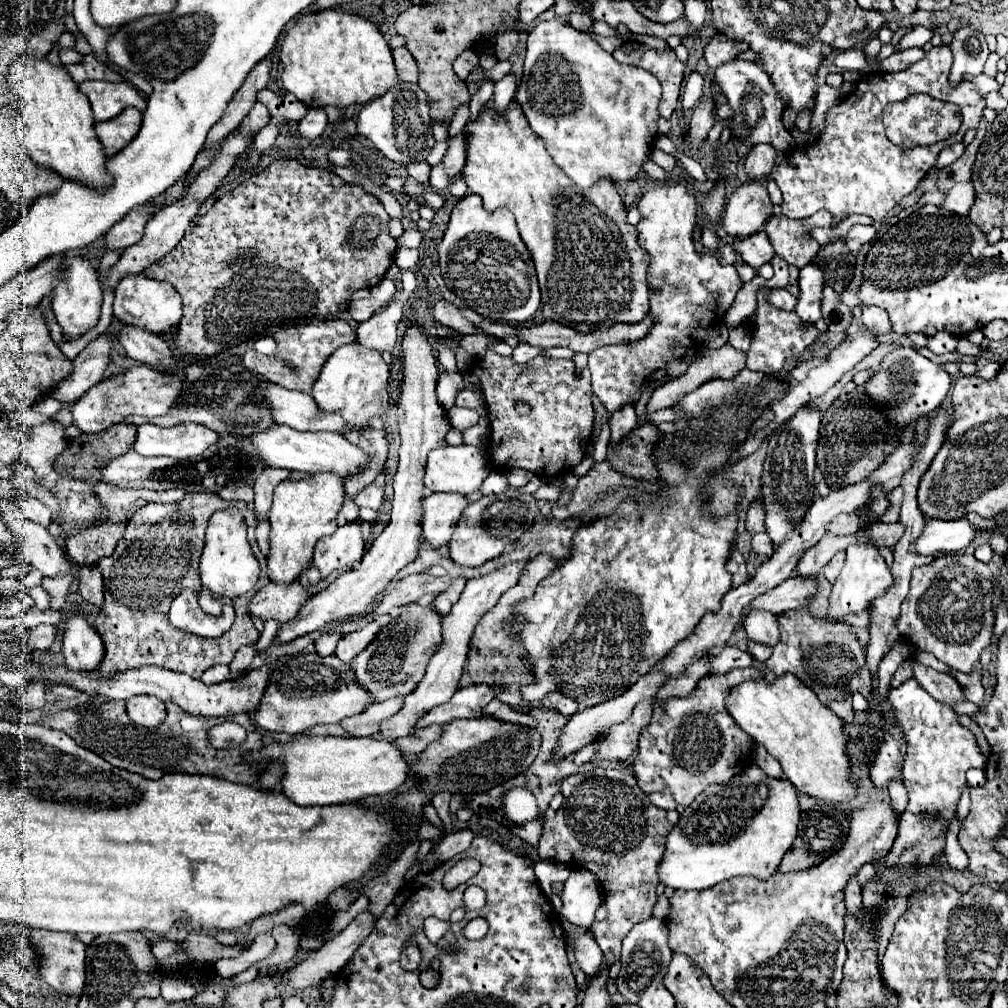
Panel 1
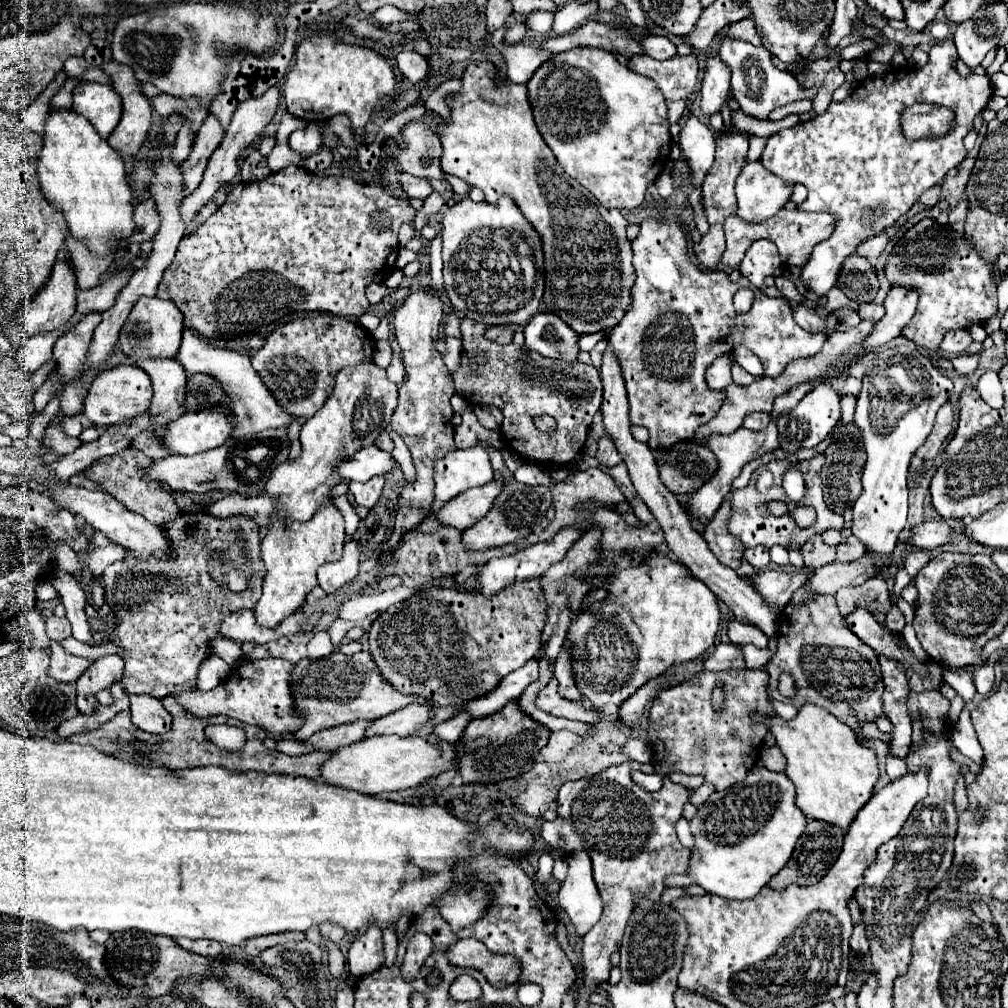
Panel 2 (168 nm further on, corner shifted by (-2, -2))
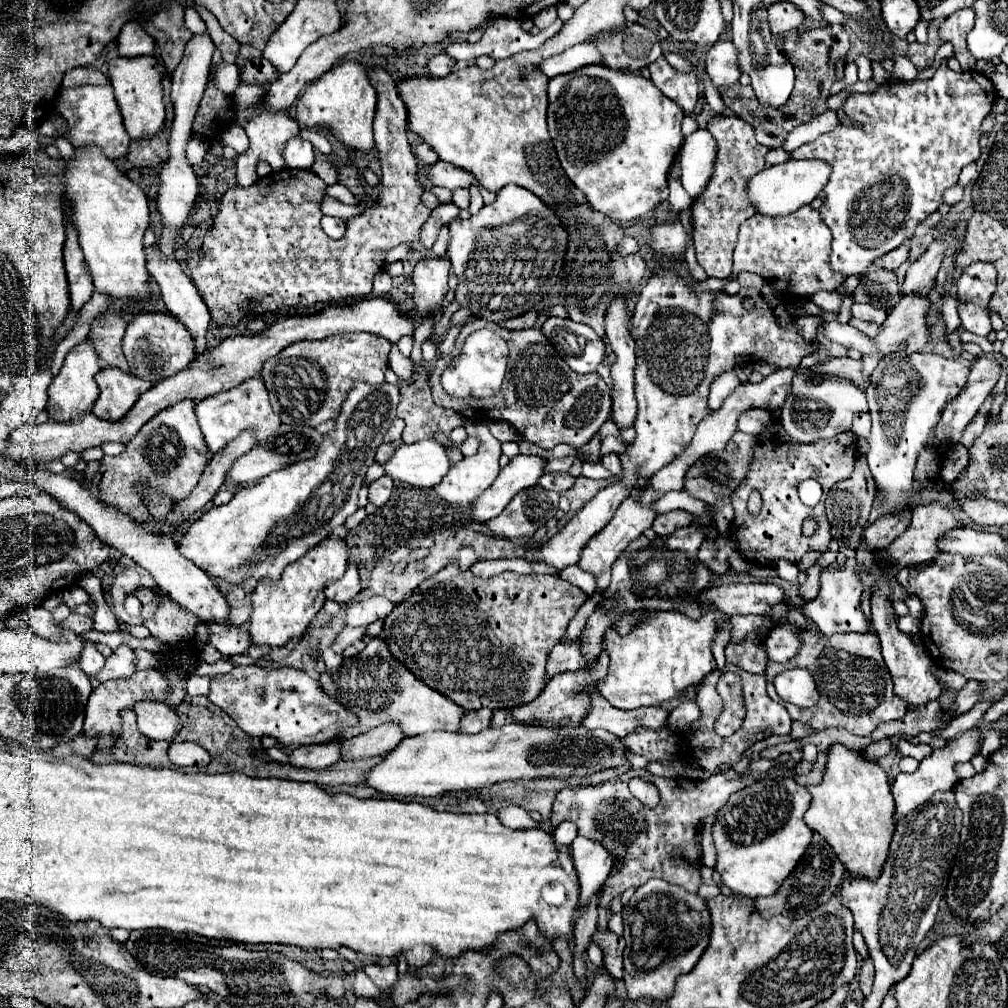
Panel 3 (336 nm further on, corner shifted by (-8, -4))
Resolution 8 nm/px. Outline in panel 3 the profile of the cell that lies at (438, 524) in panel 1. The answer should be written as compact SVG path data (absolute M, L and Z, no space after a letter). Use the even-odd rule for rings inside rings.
M514 456L508 466L500 470L494 484L472 504L474 520L488 522L498 516L520 490L538 484L538 478L544 474L544 466L546 460L540 456Z

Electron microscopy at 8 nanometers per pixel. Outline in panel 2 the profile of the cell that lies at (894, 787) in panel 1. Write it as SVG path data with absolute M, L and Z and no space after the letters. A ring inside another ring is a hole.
M892 756L886 758L886 774L890 776L890 780L896 780L896 778L904 776L906 772L908 772L906 762L902 758L892 758Z

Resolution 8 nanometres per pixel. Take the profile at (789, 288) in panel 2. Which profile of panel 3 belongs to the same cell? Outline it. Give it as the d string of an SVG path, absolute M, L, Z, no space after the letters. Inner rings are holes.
M818 292L810 300L816 306L820 306L824 312L838 314L840 312L840 306L842 306L842 296L844 296L844 292Z

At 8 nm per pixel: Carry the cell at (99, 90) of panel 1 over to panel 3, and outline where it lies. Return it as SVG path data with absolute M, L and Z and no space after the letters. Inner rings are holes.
M110 84L62 88L58 102L56 102L56 108L68 124L66 138L74 148L86 148L86 146L94 144L110 160L120 160L128 154L130 136L126 136L126 128L122 124L122 114L120 114L120 108L116 104L114 90Z

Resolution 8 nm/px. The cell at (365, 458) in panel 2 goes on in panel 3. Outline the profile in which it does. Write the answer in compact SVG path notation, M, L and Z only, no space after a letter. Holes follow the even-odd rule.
M436 440L406 444L384 464L388 476L398 478L416 488L434 488L450 470L446 448Z

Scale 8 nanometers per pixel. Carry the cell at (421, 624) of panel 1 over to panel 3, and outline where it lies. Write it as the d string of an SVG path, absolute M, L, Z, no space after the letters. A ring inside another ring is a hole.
M452 560L446 568L442 568L440 572L436 572L434 576L430 576L428 580L424 580L402 604L398 604L386 618L384 622L384 640L390 644L392 654L422 682L426 682L430 688L442 692L444 696L448 696L450 700L454 700L458 706L462 706L464 710L478 710L482 706L492 708L492 710L500 710L500 708L516 708L522 704L528 704L530 700L536 700L538 694L542 692L542 688L546 688L548 680L546 680L546 660L552 652L552 648L566 636L566 628L570 624L570 620L574 618L574 614L578 612L578 608L588 600L588 596L574 584L562 580L560 576L544 576L544 574L516 574L516 572L502 572L500 576L492 576L488 580L474 576L470 570L464 572L448 572L448 570L460 570L458 560Z

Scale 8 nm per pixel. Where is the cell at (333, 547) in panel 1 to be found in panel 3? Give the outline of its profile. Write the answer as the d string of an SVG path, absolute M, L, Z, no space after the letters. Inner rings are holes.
M354 564L348 566L346 574L338 580L338 582L332 582L324 588L324 594L326 594L326 600L334 600L338 604L346 604L350 602L356 594L360 594L360 578L358 578L358 568Z

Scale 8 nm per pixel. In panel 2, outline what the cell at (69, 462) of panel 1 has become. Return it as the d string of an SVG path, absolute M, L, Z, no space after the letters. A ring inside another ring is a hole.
M132 446L124 448L122 452L114 454L114 456L104 456L104 458L98 458L90 468L86 468L82 474L96 482L104 492L112 494L118 502L122 502L128 510L136 512L136 514L142 514L146 520L150 520L152 524L156 526L164 526L164 522L168 520L174 520L180 510L178 506L174 504L172 496L170 496L170 488L156 482L156 484L144 484L142 482L142 476L140 476L140 468L148 466L148 456Z

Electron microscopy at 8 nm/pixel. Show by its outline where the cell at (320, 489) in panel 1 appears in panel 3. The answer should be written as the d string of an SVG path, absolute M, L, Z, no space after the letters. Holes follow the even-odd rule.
M330 536L318 546L310 548L300 560L286 566L278 582L260 580L252 592L252 616L248 634L258 646L284 646L292 638L302 638L308 632L312 618L324 606L324 586L340 580L348 566L348 546L342 538Z

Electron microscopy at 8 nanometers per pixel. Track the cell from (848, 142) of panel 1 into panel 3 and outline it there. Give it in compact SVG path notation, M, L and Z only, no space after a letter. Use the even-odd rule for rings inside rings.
M946 62L936 70L932 80L900 84L886 82L874 94L850 94L844 112L858 126L838 126L828 134L818 136L814 142L800 146L792 158L818 158L832 166L830 182L824 188L824 204L820 208L824 224L832 230L832 256L834 270L850 274L864 274L868 266L886 252L892 252L902 242L914 236L914 228L942 206L946 188L958 182L960 170L978 160L982 120L992 110L996 90L992 82L978 72L952 72Z

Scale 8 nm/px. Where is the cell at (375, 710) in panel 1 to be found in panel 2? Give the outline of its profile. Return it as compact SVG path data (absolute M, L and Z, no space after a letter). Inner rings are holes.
M356 720L356 722L348 722L344 726L332 726L328 730L322 730L322 732L316 732L314 736L310 736L306 742L312 744L316 750L322 750L322 752L332 752L336 748L342 748L342 746L348 746L356 740L362 740L364 738L364 732L366 728L372 724L374 720Z

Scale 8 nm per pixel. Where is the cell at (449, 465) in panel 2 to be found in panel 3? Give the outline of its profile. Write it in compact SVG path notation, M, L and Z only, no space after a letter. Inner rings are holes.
M467 420L464 428L466 428L468 436L474 436L480 440L480 448L474 456L462 458L458 464L454 464L454 468L450 468L450 472L444 476L444 480L434 488L436 494L450 504L472 504L486 488L492 486L492 482L496 480L496 476L500 472L500 466L498 466L498 460L502 454L500 442L494 436L490 436L490 430L486 428L486 424L482 421Z

